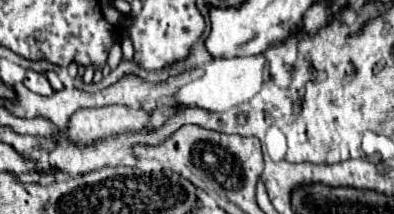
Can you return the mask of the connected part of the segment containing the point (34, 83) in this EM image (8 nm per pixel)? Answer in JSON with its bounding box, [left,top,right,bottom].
[25,70,55,96]

